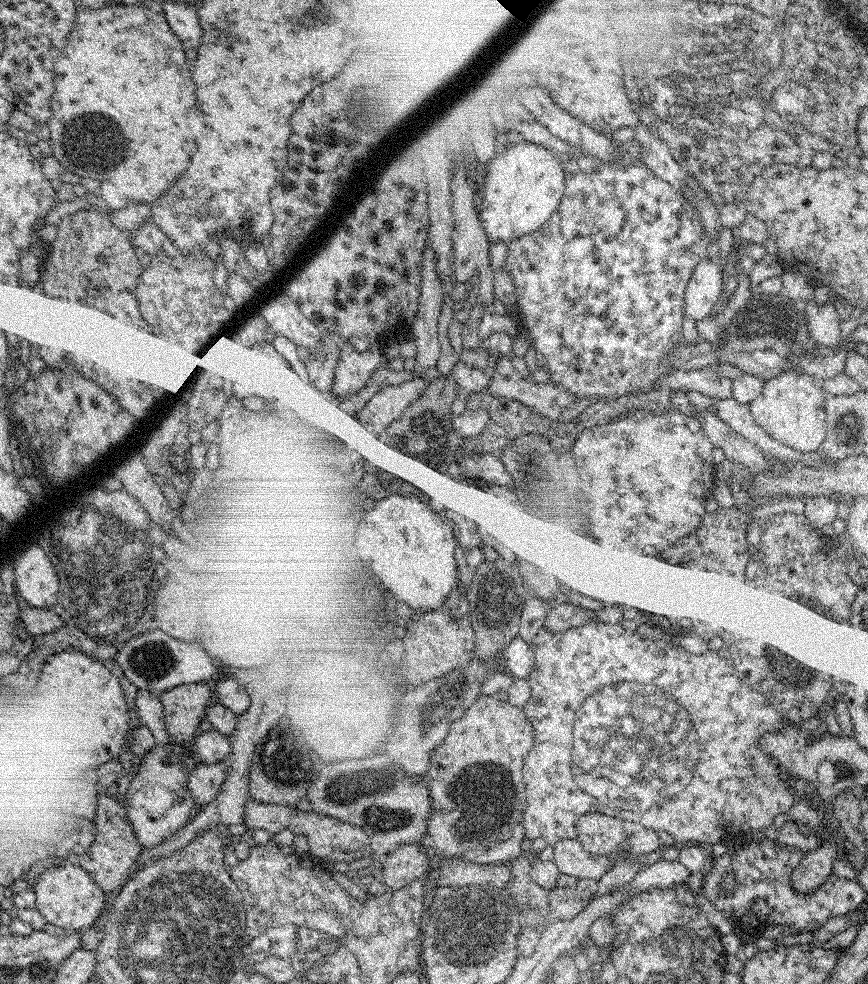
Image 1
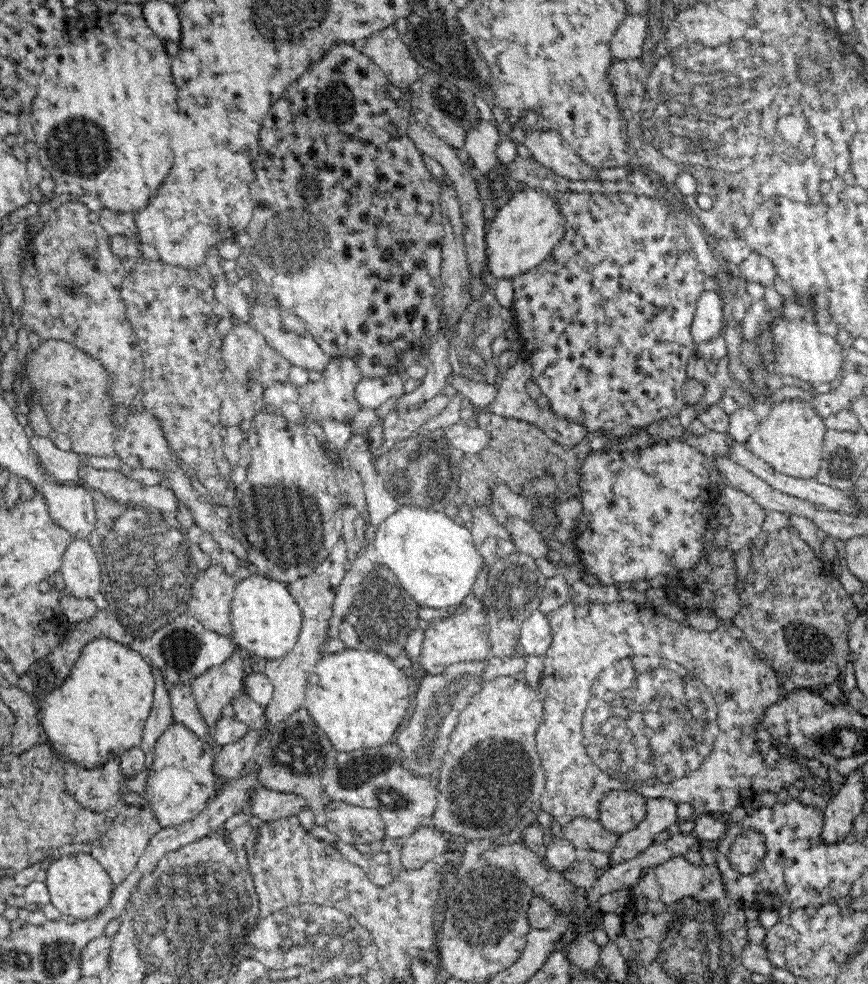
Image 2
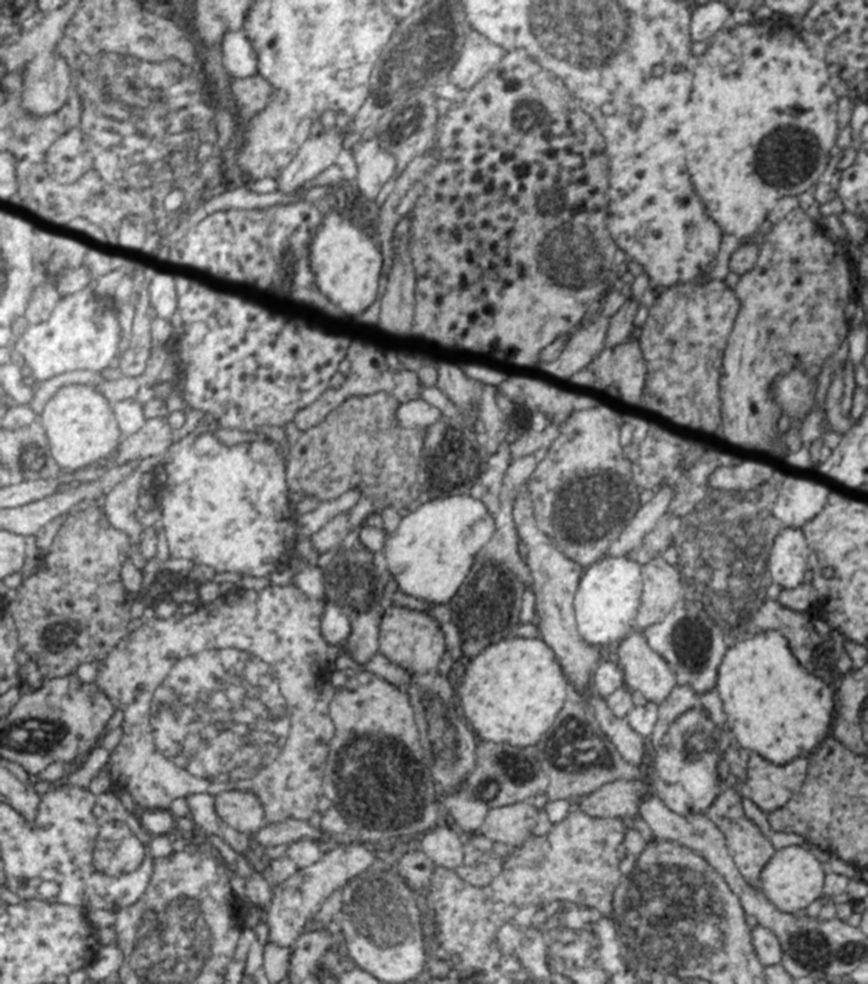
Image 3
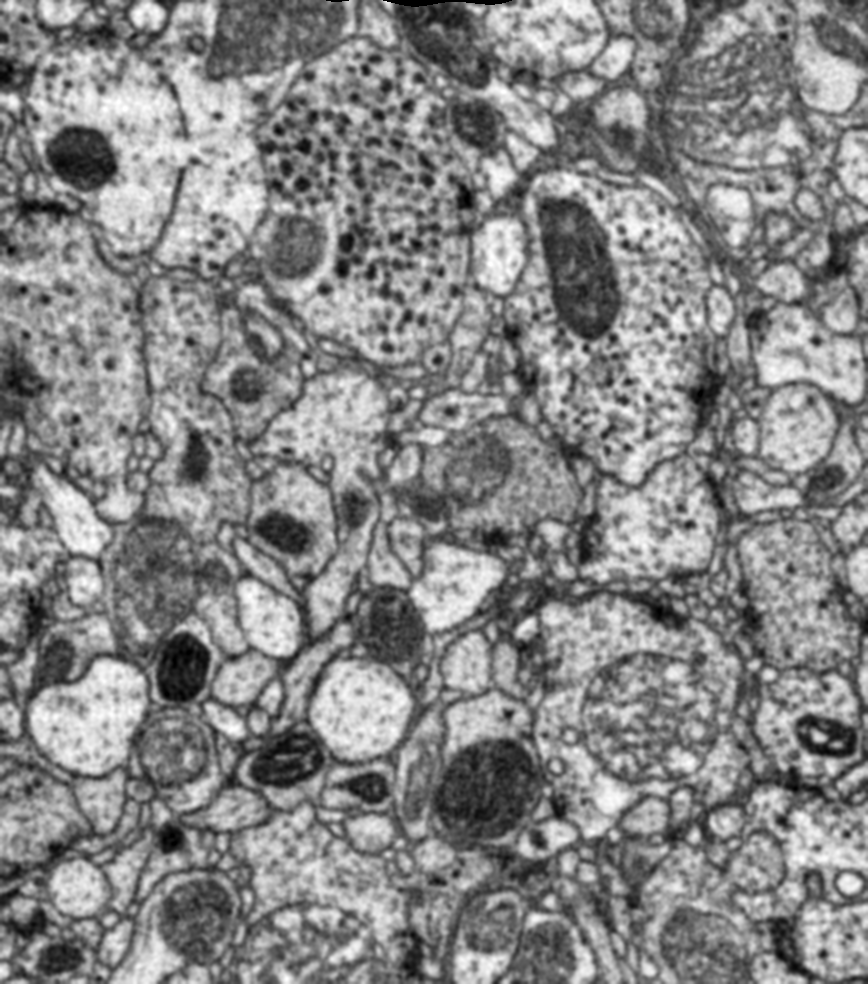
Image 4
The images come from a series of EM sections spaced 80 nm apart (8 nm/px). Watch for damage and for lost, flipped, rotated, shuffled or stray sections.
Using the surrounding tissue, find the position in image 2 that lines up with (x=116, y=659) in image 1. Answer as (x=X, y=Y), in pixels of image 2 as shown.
(x=148, y=642)

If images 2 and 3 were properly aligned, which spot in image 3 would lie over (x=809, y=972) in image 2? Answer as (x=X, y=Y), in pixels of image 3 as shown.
(x=59, y=969)

